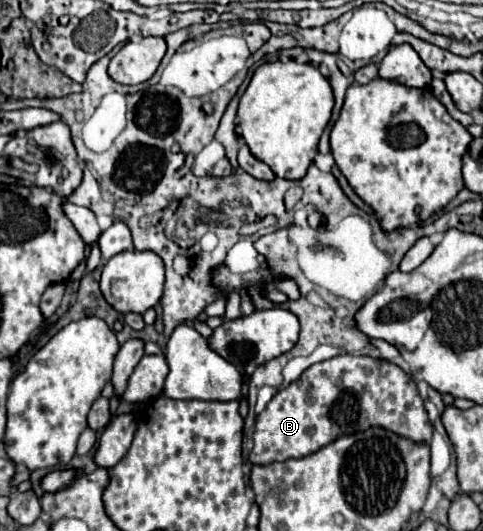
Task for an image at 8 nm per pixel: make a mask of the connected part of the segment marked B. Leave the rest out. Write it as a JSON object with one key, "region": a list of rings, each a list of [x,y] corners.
{"region":[[[339,355],[329,361],[321,361],[311,365],[303,371],[303,375],[293,381],[291,385],[277,391],[277,395],[267,403],[267,407],[257,415],[255,431],[253,431],[253,451],[249,455],[251,463],[257,465],[269,465],[275,461],[287,461],[287,459],[299,459],[305,455],[311,455],[319,451],[321,447],[329,445],[331,441],[351,435],[357,431],[365,431],[373,425],[391,429],[393,433],[411,439],[413,443],[431,443],[433,427],[427,419],[427,411],[423,407],[423,399],[417,391],[417,385],[407,373],[383,359],[375,357],[353,357],[353,355]]]}

